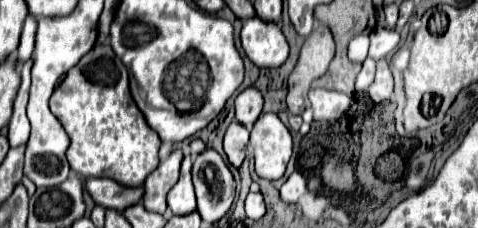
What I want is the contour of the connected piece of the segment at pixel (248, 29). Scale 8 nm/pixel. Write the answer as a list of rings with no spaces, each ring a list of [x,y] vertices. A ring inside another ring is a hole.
[[[260,18],[244,20],[240,42],[244,54],[258,68],[276,68],[282,66],[288,58],[288,42],[278,24],[262,22]]]

